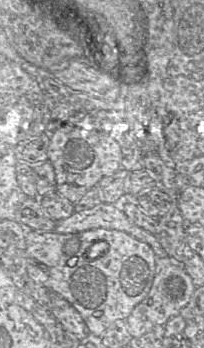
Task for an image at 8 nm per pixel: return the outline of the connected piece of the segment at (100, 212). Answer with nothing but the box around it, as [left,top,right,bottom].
[54,202,167,258]

